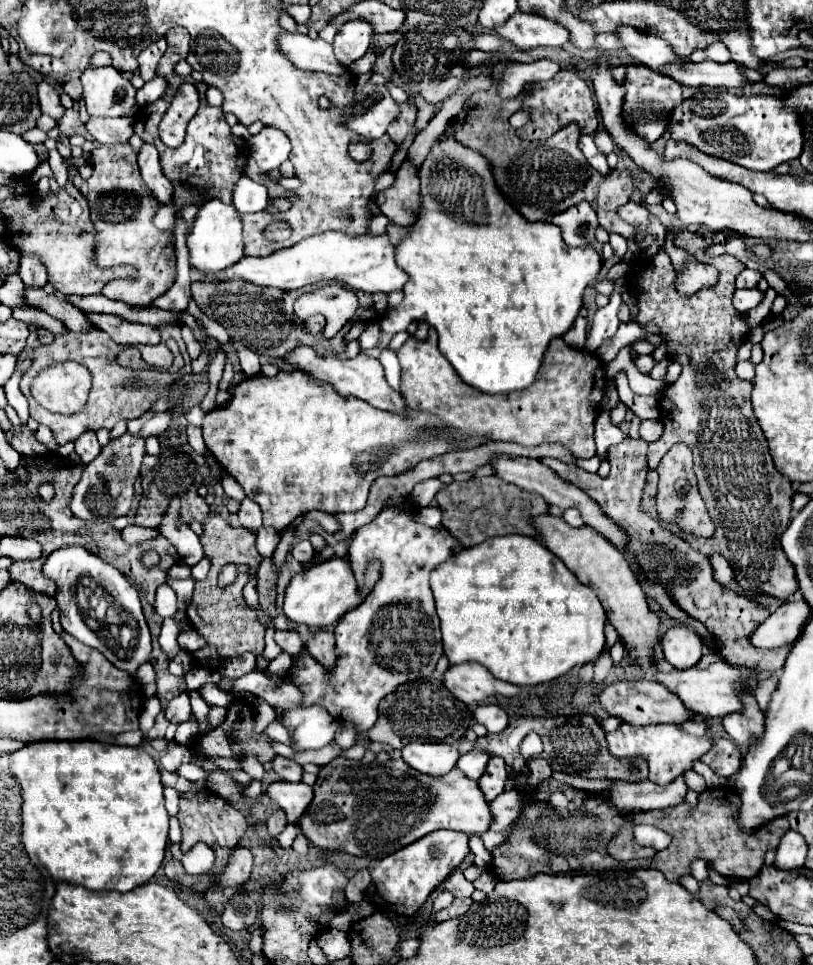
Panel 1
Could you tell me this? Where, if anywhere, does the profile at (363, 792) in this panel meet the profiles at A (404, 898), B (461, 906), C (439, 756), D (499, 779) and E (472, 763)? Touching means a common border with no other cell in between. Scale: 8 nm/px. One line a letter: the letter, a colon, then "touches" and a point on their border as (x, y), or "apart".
A: touches (420, 839)
B: apart
C: touches (425, 773)
D: touches (482, 792)
E: touches (465, 775)

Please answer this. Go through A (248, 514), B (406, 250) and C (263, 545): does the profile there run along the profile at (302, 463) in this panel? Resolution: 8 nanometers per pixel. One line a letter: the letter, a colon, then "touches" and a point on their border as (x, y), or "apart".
A: touches (259, 507)
B: touches (478, 389)
C: touches (272, 527)

